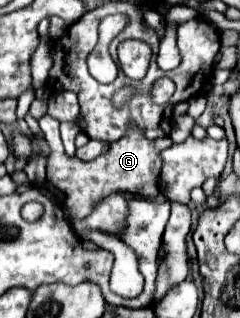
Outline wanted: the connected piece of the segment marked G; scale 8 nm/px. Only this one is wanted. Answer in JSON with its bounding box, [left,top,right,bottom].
[46,126,172,222]

